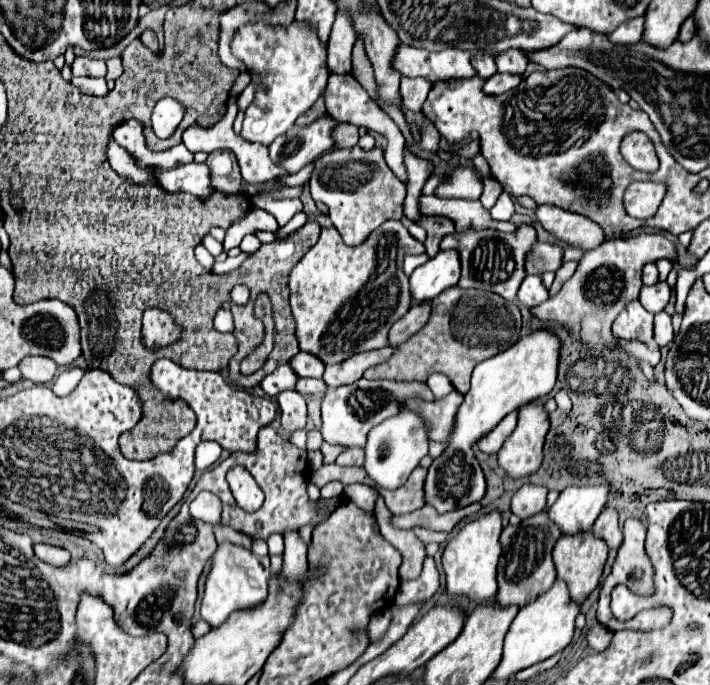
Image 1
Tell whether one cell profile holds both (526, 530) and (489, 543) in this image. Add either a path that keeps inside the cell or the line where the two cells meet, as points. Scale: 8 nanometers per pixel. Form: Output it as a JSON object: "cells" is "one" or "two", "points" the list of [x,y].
{"cells":"two","points":[[495,601],[496,594],[498,593],[497,567],[498,562],[500,561],[500,556],[502,555],[502,545],[500,536],[505,524]]}

